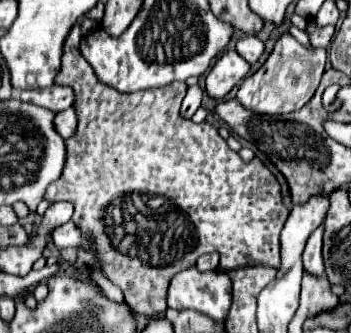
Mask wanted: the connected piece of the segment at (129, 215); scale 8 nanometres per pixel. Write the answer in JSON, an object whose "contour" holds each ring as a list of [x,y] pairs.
{"contour":[[[77,23],[73,29],[71,29],[71,35],[67,37],[65,41],[65,47],[63,47],[63,63],[61,63],[61,71],[57,75],[57,85],[71,85],[75,89],[75,111],[77,111],[77,117],[79,117],[79,127],[77,127],[77,133],[67,139],[67,163],[65,163],[65,169],[63,169],[63,175],[51,183],[51,187],[47,189],[45,193],[45,199],[47,201],[71,201],[75,205],[75,213],[73,213],[73,223],[81,229],[81,231],[91,231],[91,235],[95,235],[95,251],[99,251],[99,259],[95,259],[95,255],[91,255],[91,251],[83,251],[83,249],[77,249],[77,261],[73,263],[73,269],[75,273],[79,275],[85,275],[87,279],[91,279],[91,271],[93,267],[99,267],[103,271],[103,275],[107,275],[107,279],[111,283],[115,283],[117,287],[121,287],[123,295],[125,295],[125,301],[127,305],[131,307],[133,313],[141,315],[141,317],[157,317],[157,315],[163,315],[163,311],[167,309],[167,287],[169,287],[169,281],[175,273],[187,269],[187,267],[193,267],[195,261],[205,255],[205,253],[213,253],[217,251],[221,255],[221,261],[219,261],[219,267],[221,269],[227,269],[227,271],[233,271],[233,269],[241,269],[241,267],[247,267],[247,265],[263,265],[263,267],[275,267],[279,269],[279,263],[281,263],[281,255],[279,255],[279,233],[283,229],[283,223],[287,221],[287,215],[289,215],[289,209],[285,207],[283,203],[283,193],[281,193],[281,185],[279,181],[275,179],[275,175],[263,165],[261,159],[253,159],[253,161],[243,161],[239,153],[231,151],[225,143],[225,139],[221,139],[221,135],[217,133],[217,129],[203,121],[201,125],[193,123],[193,121],[187,121],[179,115],[179,107],[181,107],[181,101],[185,97],[185,91],[187,91],[187,85],[185,83],[171,83],[167,87],[159,87],[159,89],[153,89],[153,95],[151,91],[137,91],[137,93],[119,93],[115,91],[113,87],[107,87],[105,83],[99,83],[99,77],[95,75],[95,71],[91,71],[91,65],[83,59],[83,55],[79,53],[79,41],[81,41],[81,23]]]}

